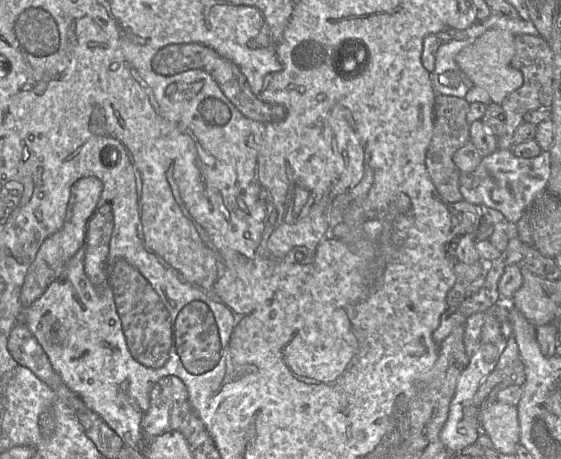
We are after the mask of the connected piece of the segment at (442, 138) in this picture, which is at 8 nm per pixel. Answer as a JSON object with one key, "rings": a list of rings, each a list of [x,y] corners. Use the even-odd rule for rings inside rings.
{"rings":[[[441,94],[436,95],[434,102],[434,129],[425,165],[436,190],[450,204],[464,200],[459,189],[461,172],[454,163],[453,156],[469,141],[470,124],[467,122],[469,104],[464,98]]]}

